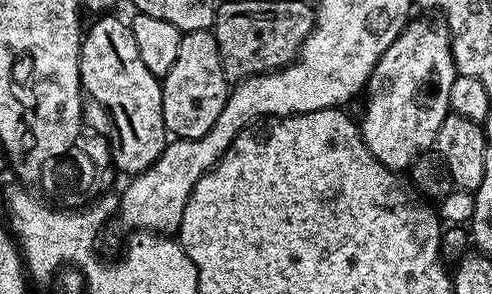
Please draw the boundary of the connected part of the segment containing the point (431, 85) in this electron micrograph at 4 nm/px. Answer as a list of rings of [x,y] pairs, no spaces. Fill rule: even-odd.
[[[409,22],[374,65],[363,96],[364,116],[359,116],[358,126],[375,159],[413,161],[435,144],[443,122],[450,117],[450,85],[457,74],[452,37],[443,22]]]

